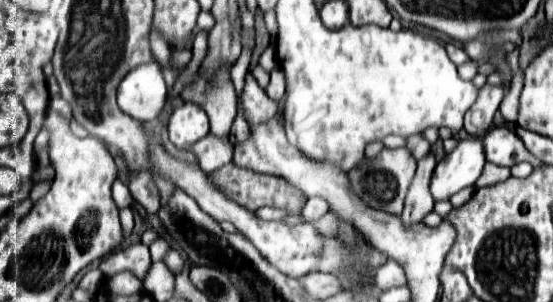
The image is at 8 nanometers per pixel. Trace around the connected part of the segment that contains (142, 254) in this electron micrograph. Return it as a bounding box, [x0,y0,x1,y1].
[101,242,151,280]

